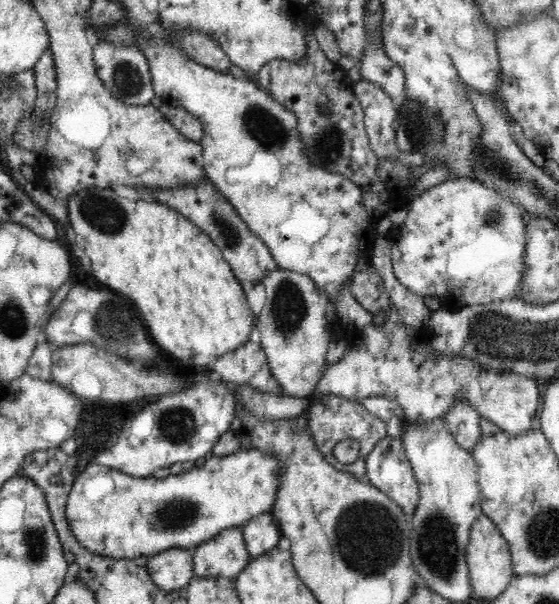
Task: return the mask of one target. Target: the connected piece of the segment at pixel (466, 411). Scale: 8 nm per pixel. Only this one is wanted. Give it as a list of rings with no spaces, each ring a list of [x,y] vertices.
[[[460,398],[458,402],[452,404],[448,414],[442,416],[442,421],[459,446],[468,453],[472,453],[476,442],[482,437],[480,418],[479,412],[472,408],[465,398]]]

